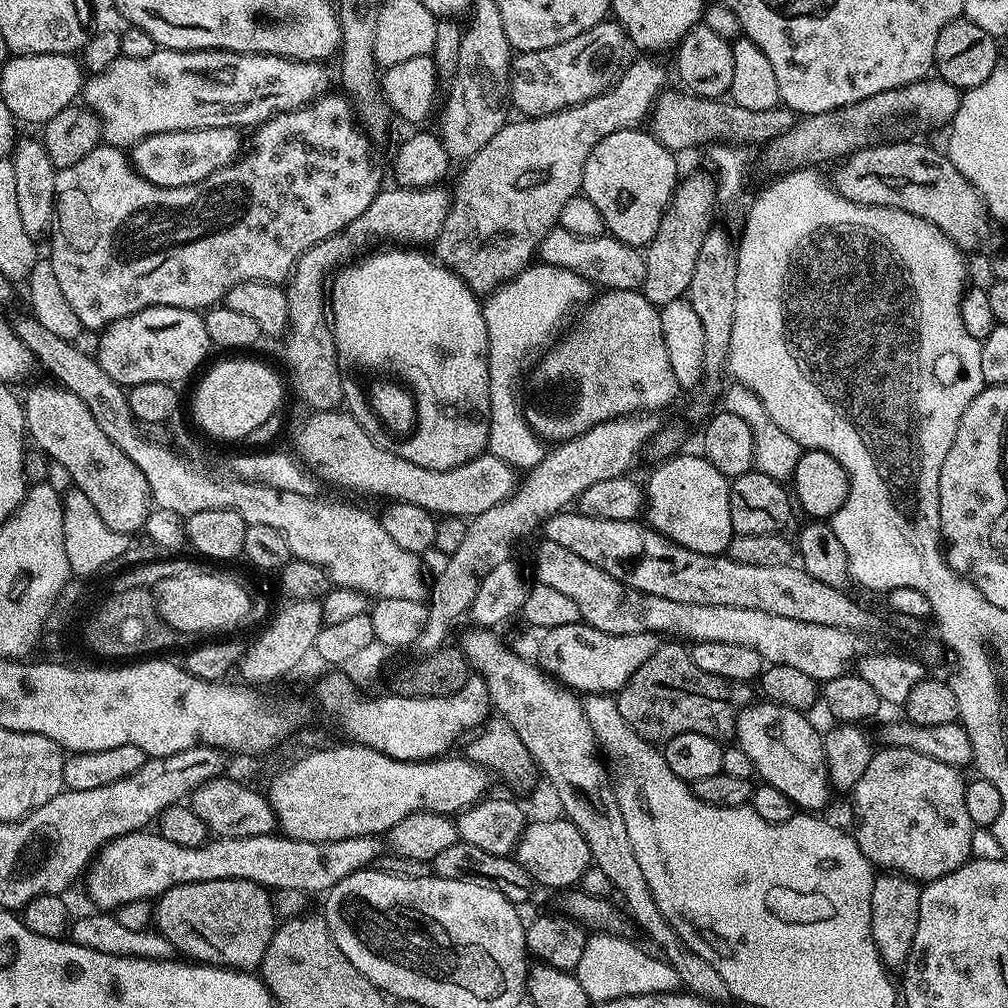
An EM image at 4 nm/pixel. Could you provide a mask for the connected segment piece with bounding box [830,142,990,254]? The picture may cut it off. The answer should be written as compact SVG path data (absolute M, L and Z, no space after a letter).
M876 142L867 148L859 148L849 156L843 157L835 165L830 178L830 187L842 198L855 204L882 206L906 210L915 216L926 218L934 226L945 232L959 247L971 254L984 240L988 232L990 217L978 190L955 169L953 162L943 151L931 148L928 144L916 142Z

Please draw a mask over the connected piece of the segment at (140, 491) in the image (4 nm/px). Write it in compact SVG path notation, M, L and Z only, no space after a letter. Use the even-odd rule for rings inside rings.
M59 386L51 387L32 388L28 397L23 397L24 423L31 443L40 449L52 464L61 464L66 466L66 470L70 470L73 485L82 490L82 494L86 494L90 502L94 502L94 510L98 510L102 522L106 522L110 530L125 534L133 534L132 532L136 531L139 533L153 507L152 495L146 486L146 474L142 474L142 470L138 470L138 466L134 466L134 462L130 462L130 458L126 458L126 454L122 454L122 450L118 450L118 446L110 442L110 438L106 438L106 433L98 427L98 422L94 422L90 410L86 410L86 402L82 402L78 394L70 394Z

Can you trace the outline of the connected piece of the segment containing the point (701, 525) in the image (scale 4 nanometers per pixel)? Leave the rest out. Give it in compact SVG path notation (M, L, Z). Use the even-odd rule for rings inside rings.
M677 454L656 466L646 483L647 523L675 544L698 554L718 556L728 551L733 538L730 522L729 477L724 476L703 455Z

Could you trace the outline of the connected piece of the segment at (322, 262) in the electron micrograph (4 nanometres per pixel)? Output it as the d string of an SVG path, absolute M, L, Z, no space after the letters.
M444 186L434 188L391 187L385 187L377 192L374 202L370 202L370 206L366 206L366 210L362 210L362 214L358 214L358 218L354 218L354 222L347 224L341 232L335 232L330 238L317 244L311 244L298 258L296 267L293 268L291 276L286 281L288 341L284 344L284 360L288 363L288 372L292 375L292 384L296 387L297 394L309 404L309 409L336 410L341 407L344 399L342 373L336 357L336 337L332 331L329 313L326 311L326 300L324 304L324 283L327 282L328 275L330 275L330 280L333 273L351 265L357 258L363 257L365 253L372 250L367 250L367 248L372 248L375 244L382 244L378 246L431 245L435 241L436 235L442 230L442 222L445 221L450 203L450 192L447 187L445 189Z

